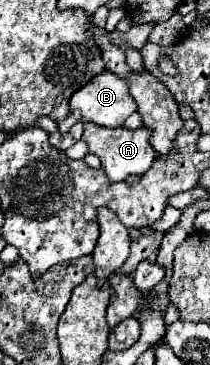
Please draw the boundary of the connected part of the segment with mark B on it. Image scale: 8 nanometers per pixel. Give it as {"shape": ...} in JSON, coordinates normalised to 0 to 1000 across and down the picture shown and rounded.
{"shape":[[[538,197],[452,208],[424,230],[338,263],[338,301],[386,301],[405,334],[500,351],[576,351],[586,334],[652,301],[614,263],[614,236]]]}

